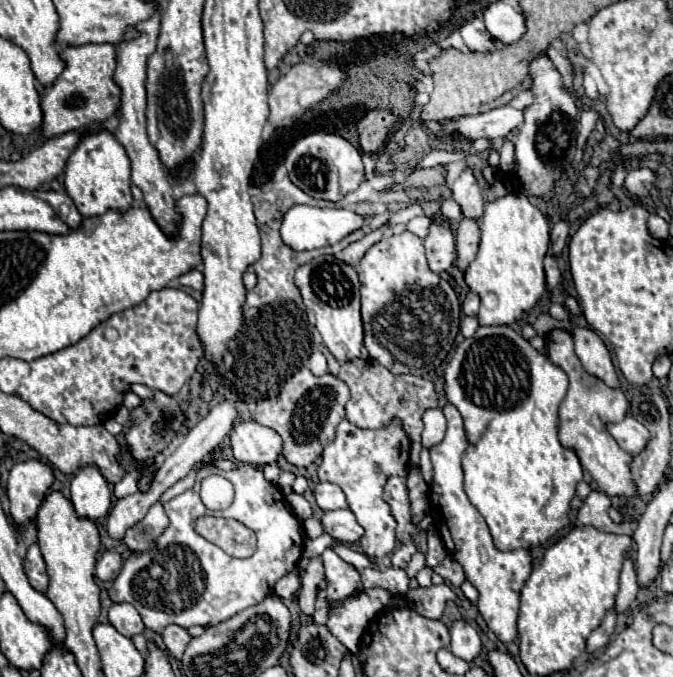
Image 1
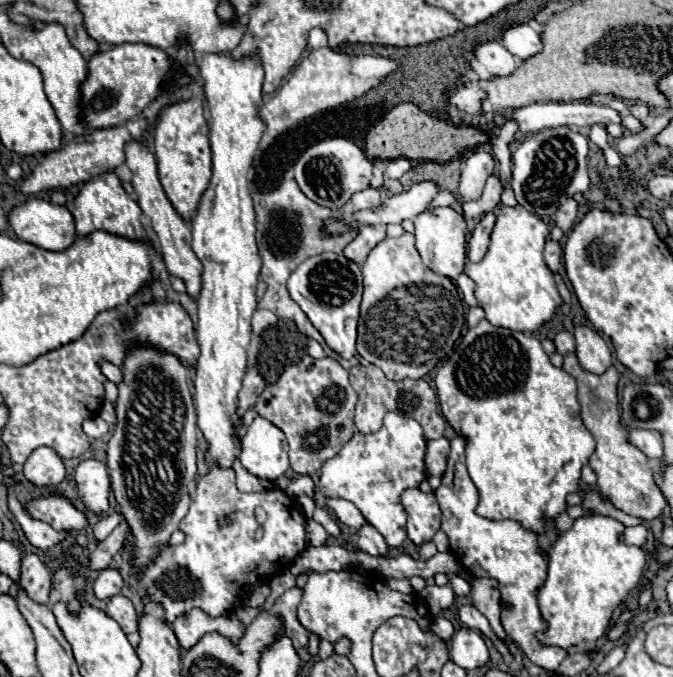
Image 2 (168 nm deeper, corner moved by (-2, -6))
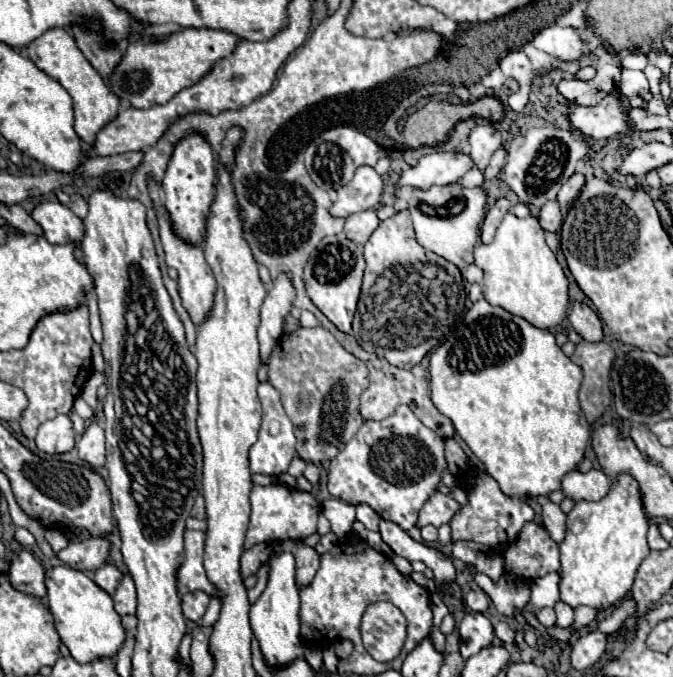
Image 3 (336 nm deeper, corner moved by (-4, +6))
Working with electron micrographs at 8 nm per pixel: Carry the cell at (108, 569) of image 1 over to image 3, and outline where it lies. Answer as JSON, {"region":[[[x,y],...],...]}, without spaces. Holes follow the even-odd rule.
{"region":[[[104,564],[104,566],[98,568],[96,574],[94,574],[96,586],[102,588],[104,592],[108,592],[108,594],[114,594],[116,586],[120,584],[120,580],[122,580],[122,572],[120,572],[114,564]]]}

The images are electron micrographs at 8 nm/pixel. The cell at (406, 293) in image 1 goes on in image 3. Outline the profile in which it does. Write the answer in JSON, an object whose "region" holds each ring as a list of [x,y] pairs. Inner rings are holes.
{"region":[[[408,210],[396,212],[392,218],[380,222],[380,226],[372,232],[368,242],[364,244],[364,260],[366,260],[366,270],[364,270],[362,294],[352,322],[354,338],[366,352],[370,352],[370,346],[376,348],[392,366],[412,368],[420,364],[420,360],[442,342],[452,322],[456,322],[464,314],[466,292],[460,270],[452,262],[440,256],[436,262],[436,256],[416,242]]]}

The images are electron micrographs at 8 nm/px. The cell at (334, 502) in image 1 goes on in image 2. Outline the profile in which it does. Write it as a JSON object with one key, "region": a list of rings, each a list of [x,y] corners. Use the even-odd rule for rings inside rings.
{"region":[[[326,498],[326,508],[336,516],[338,522],[342,522],[352,530],[358,530],[362,524],[366,524],[362,512],[344,498]]]}

